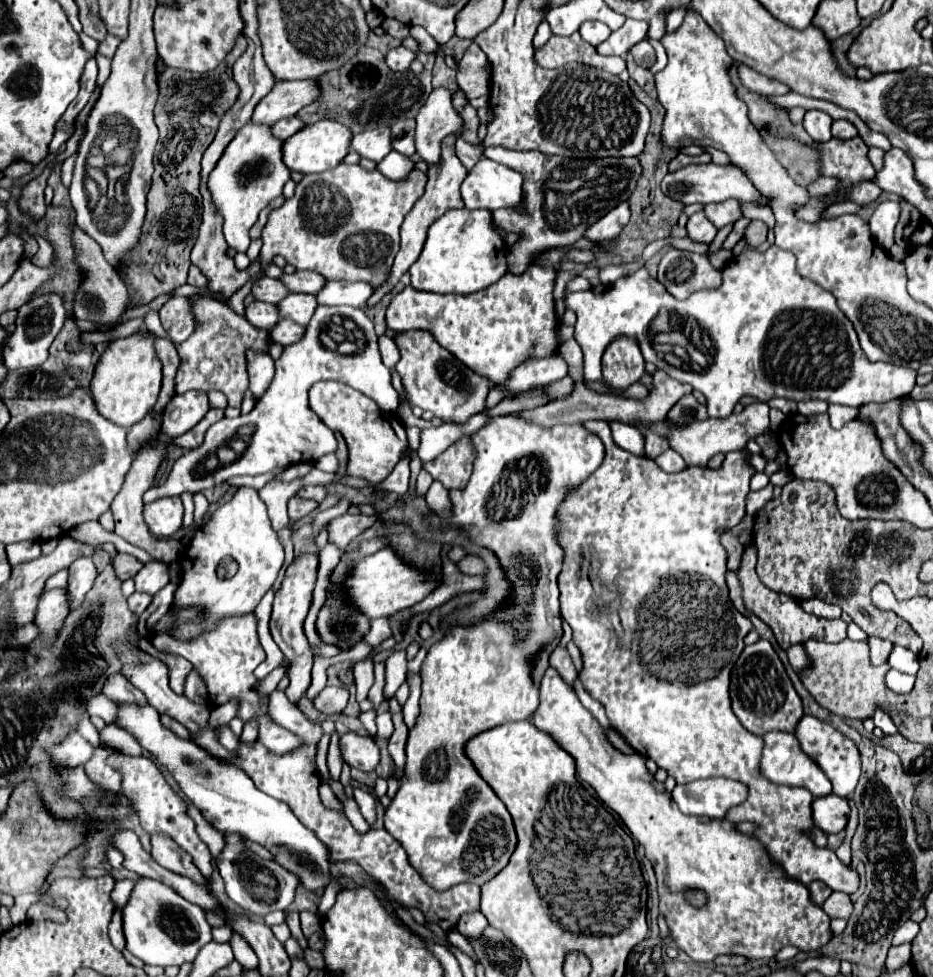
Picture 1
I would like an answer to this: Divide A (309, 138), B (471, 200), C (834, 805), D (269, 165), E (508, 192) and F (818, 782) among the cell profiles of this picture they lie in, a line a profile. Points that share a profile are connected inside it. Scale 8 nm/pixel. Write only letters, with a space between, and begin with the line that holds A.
A
B E
C
D
F

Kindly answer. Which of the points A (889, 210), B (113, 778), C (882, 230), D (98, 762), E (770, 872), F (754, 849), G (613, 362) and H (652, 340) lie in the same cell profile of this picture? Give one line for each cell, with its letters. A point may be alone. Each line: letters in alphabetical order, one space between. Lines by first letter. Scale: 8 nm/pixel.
A C
B D
E F
G
H

